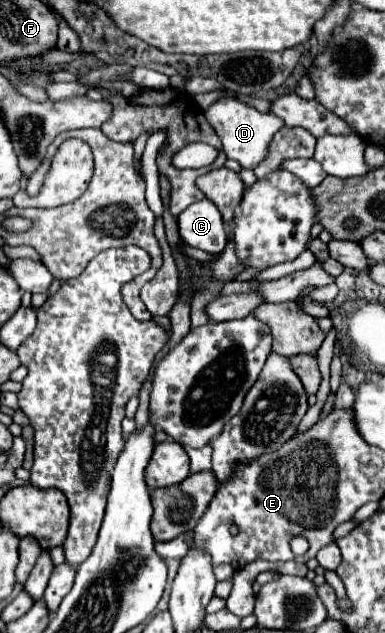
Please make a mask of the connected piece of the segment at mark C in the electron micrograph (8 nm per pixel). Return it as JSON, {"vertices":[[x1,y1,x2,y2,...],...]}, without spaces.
{"vertices":[[208,199,186,207,186,211,178,215,178,231,182,241,206,253,218,253,228,243,222,215,216,211,216,205]]}

